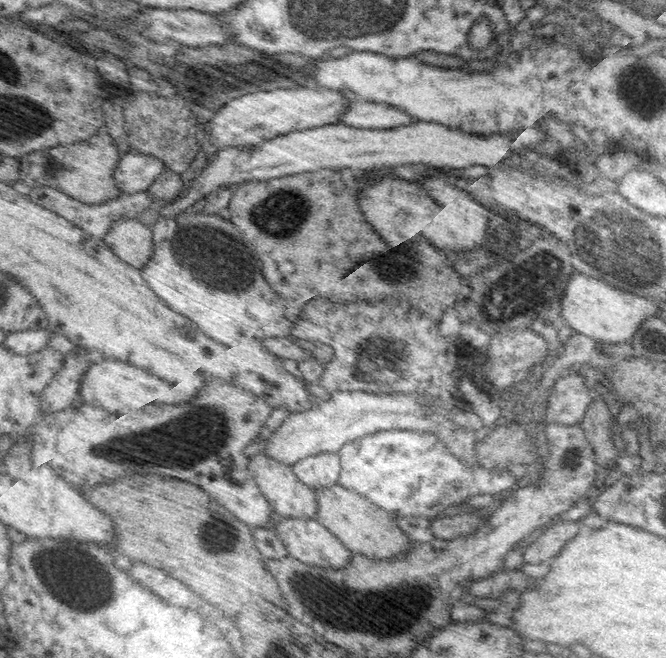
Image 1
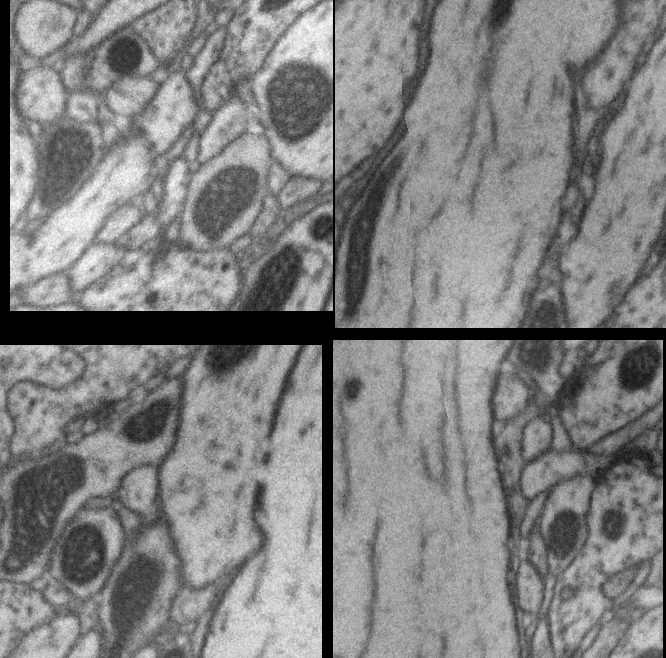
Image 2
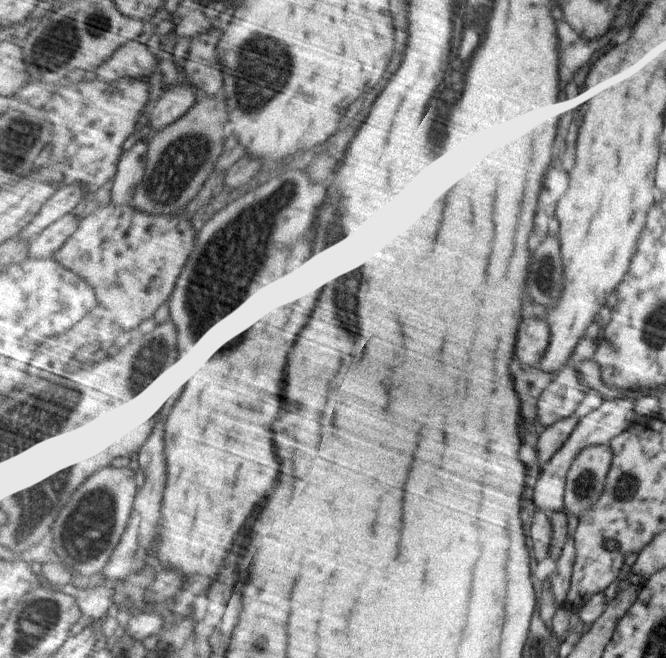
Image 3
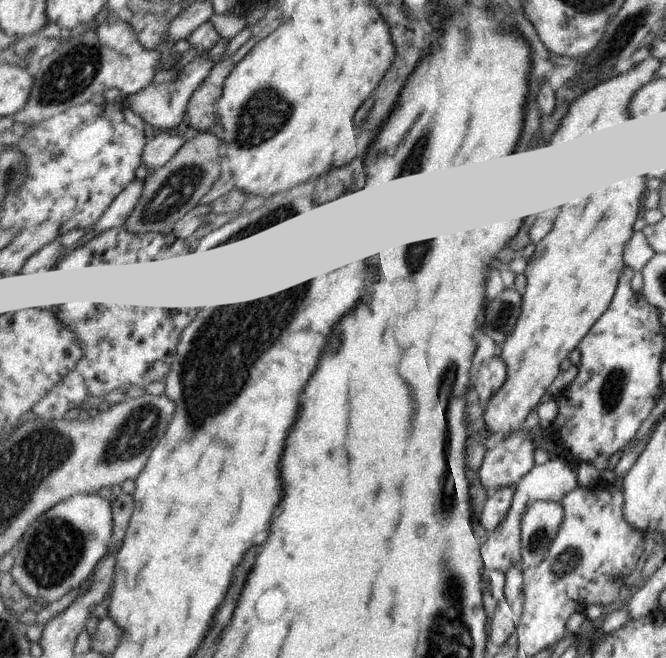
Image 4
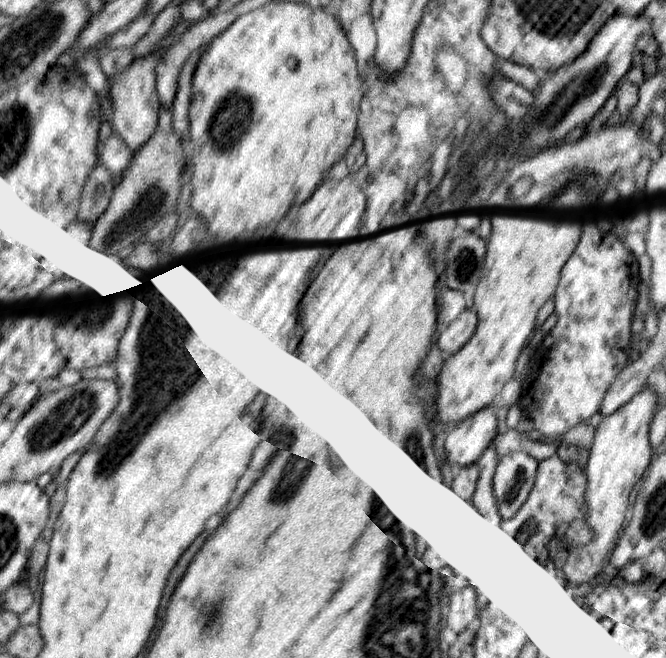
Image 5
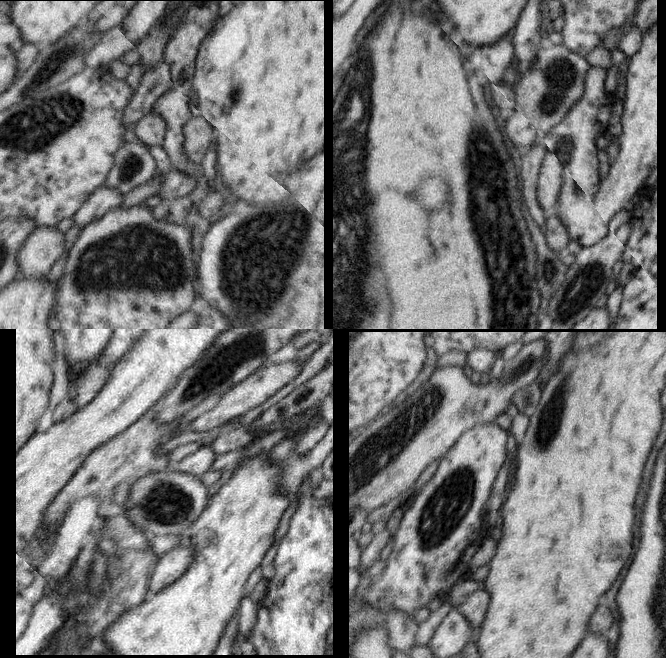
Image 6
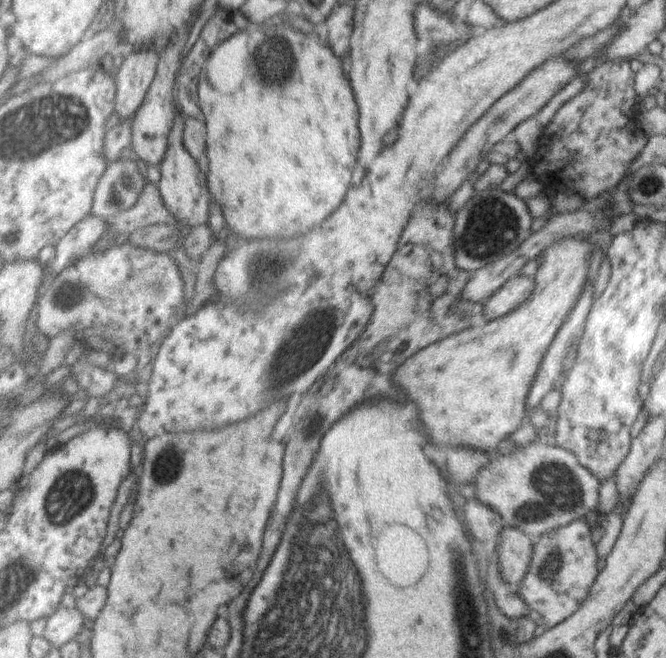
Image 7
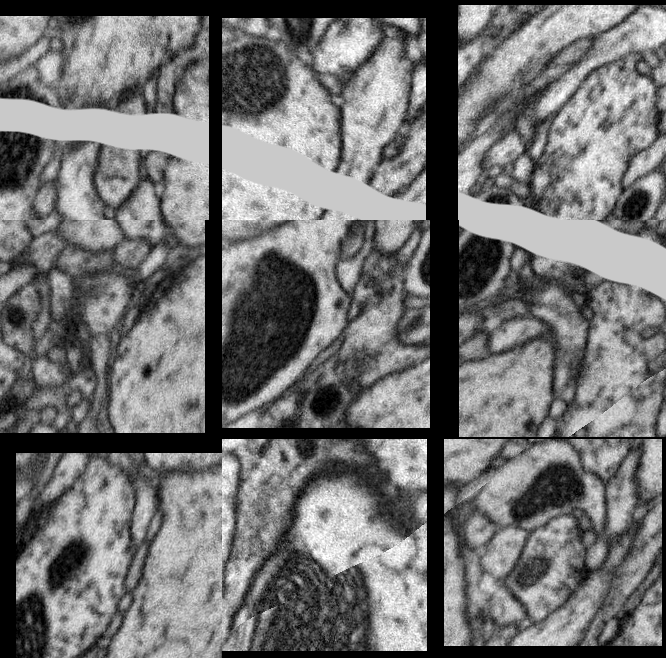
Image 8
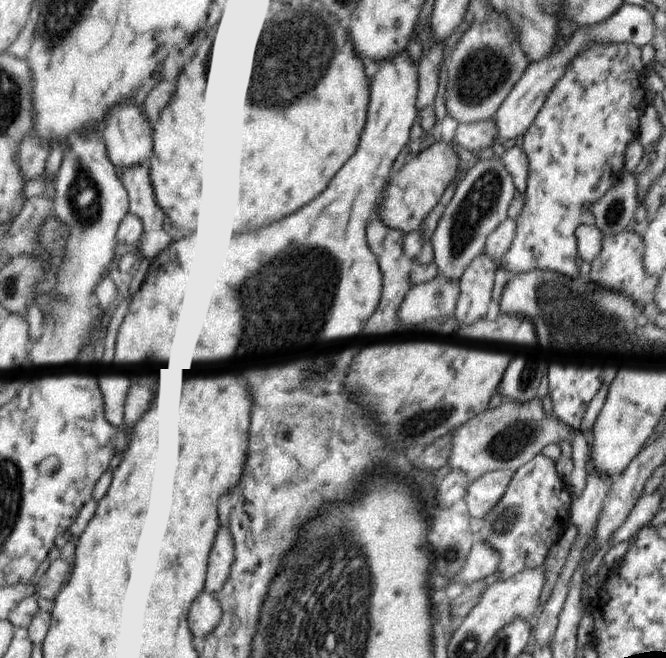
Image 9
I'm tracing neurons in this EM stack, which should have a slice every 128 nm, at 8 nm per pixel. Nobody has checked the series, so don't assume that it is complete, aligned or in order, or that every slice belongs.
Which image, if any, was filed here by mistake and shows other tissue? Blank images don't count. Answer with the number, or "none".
1

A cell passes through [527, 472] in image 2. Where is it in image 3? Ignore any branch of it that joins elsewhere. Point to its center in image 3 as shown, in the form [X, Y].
[552, 438]

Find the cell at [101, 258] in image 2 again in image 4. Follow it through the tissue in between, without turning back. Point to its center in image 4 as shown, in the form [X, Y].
[48, 259]

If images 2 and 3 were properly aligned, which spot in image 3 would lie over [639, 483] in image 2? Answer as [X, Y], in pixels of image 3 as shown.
[664, 436]

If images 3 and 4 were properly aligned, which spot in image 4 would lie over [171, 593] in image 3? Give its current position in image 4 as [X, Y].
[143, 628]

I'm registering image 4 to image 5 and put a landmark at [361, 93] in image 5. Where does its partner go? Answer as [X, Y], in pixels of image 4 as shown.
[379, 63]

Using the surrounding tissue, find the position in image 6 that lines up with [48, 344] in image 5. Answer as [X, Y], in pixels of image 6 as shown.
[131, 298]

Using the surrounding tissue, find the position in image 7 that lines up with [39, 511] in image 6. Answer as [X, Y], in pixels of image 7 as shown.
[387, 244]

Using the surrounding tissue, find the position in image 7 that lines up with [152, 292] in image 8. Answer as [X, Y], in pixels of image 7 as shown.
[194, 301]

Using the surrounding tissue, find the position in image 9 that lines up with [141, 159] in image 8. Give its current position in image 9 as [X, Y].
[141, 94]

